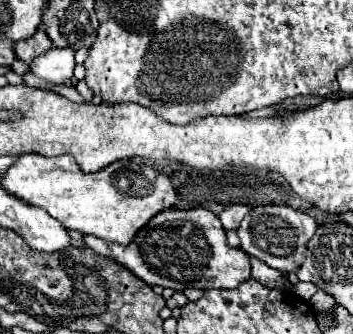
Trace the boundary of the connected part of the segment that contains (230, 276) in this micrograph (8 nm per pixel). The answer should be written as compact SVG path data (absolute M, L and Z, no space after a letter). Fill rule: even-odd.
M169 209L159 215L155 215L131 241L127 247L119 243L109 243L93 235L83 235L85 247L91 247L95 253L101 253L105 257L111 257L119 261L123 267L127 267L131 273L135 273L139 279L143 279L147 285L161 285L161 287L171 287L173 291L183 291L187 287L195 289L235 289L243 281L251 279L251 263L247 253L243 249L235 249L227 245L225 229L221 227L221 221L217 215L213 215L209 209Z

